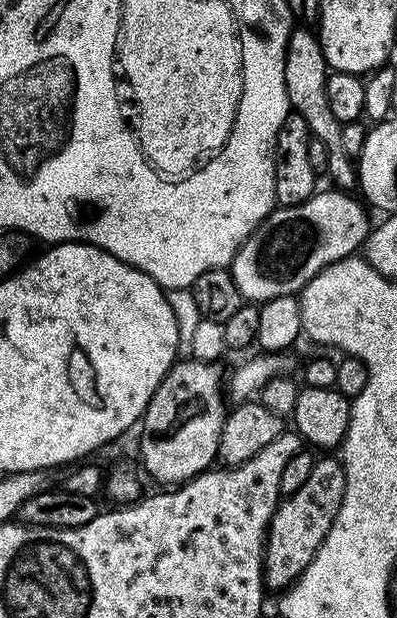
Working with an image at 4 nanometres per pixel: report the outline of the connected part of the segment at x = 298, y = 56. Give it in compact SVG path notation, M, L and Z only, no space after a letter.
M297 28L289 34L283 63L283 83L287 91L290 110L303 115L310 137L320 139L323 147L327 147L328 180L333 180L330 182L342 191L356 190L358 188L357 166L354 158L349 157L347 151L343 151L342 123L339 119L335 119L335 114L331 112L331 107L327 104L327 79L331 70L323 55L321 41L312 28Z

